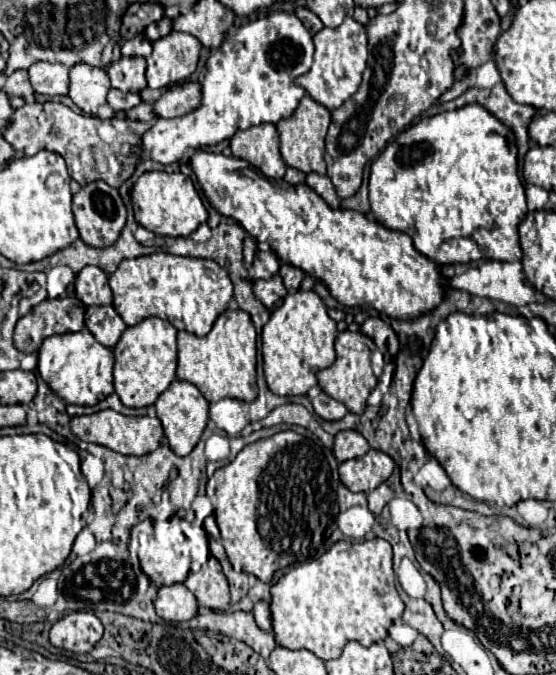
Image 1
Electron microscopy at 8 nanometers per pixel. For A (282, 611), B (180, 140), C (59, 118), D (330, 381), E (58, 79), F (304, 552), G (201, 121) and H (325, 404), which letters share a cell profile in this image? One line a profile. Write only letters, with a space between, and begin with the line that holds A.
A
B G
C
D
E
F
H

